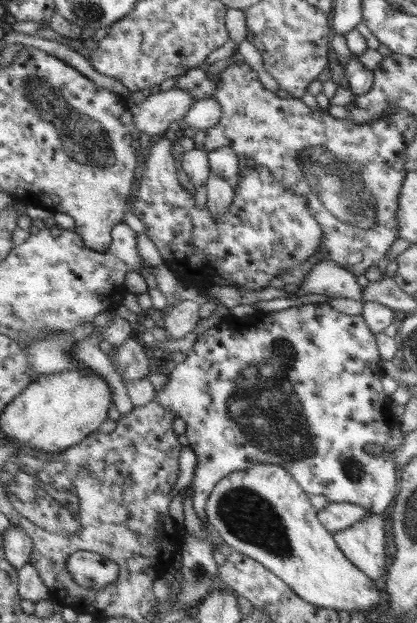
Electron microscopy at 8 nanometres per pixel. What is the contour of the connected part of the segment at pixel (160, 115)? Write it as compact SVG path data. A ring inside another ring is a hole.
M172 87L150 94L140 103L130 103L127 110L132 115L133 130L155 138L180 129L183 116L192 103L185 90Z

